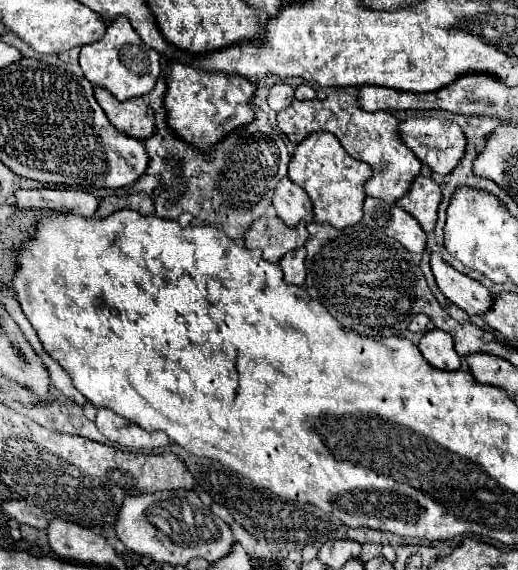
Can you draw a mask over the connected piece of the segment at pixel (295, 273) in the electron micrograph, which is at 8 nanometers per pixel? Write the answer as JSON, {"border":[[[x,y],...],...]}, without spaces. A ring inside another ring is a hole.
{"border":[[[296,249],[290,251],[288,255],[284,255],[284,259],[280,261],[280,267],[284,271],[284,281],[290,285],[302,285],[306,279],[306,269],[304,269],[304,259],[306,259],[306,251]]]}

